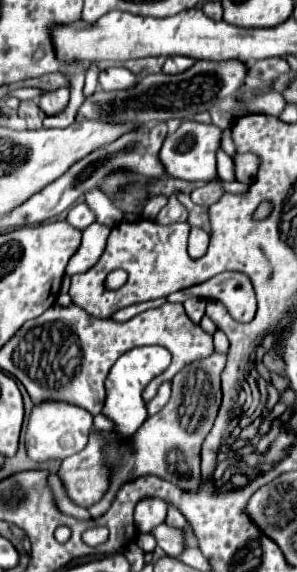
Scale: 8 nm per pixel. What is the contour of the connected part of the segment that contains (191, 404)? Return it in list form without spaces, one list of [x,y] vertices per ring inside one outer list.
[[[213,352],[209,358],[201,362],[193,362],[193,366],[185,366],[179,370],[171,384],[173,392],[165,408],[161,408],[155,416],[149,416],[141,430],[133,434],[133,450],[121,452],[113,450],[109,454],[109,466],[113,466],[113,484],[125,482],[125,478],[137,478],[143,474],[155,474],[173,484],[193,492],[201,482],[201,442],[209,434],[213,420],[217,416],[221,404],[221,372],[225,366],[223,354]]]

